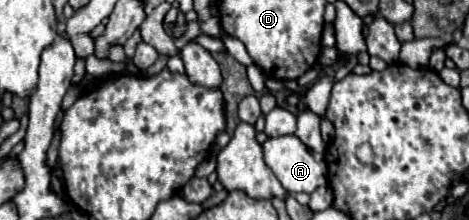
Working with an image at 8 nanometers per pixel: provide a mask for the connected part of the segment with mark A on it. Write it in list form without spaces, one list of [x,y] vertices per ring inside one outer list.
[[[294,135],[274,137],[274,139],[268,139],[262,147],[264,147],[266,165],[278,177],[278,181],[282,183],[282,187],[286,191],[290,191],[290,193],[312,193],[316,187],[328,183],[324,155],[310,151],[298,137],[294,137]]]

